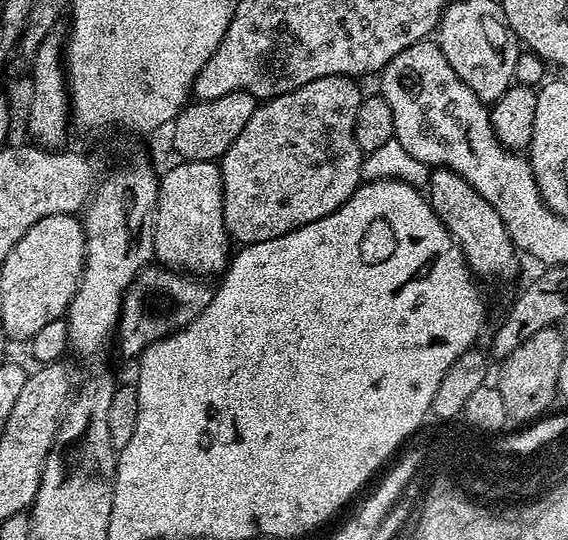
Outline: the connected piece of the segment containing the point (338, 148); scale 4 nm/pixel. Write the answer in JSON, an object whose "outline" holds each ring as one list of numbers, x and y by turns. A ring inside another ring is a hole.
{"outline":[[333,75,332,77,316,77,316,81,308,81,308,85,300,85,300,89,292,89,288,93,280,93,276,97,259,102,258,107,248,120,248,125,244,125,244,130,240,132,240,137,232,141,228,153,224,153,220,160,222,168,222,192,224,193,224,221,226,231,229,232,231,240,235,244,245,245,247,243,259,243,260,241,272,241,272,237,284,237,284,233,292,233,304,225,312,225,312,221,320,221,320,217,328,217,348,197,352,197,354,190,363,182,362,160,364,152,360,145,356,145,356,109,360,109,364,98,364,91,358,88,359,80,349,75]]}

